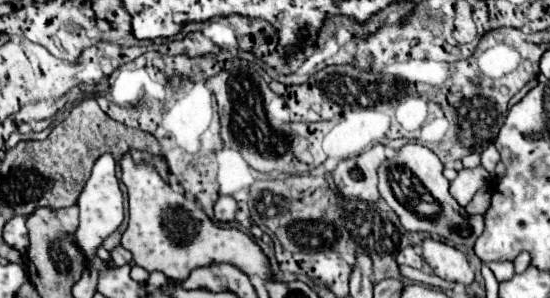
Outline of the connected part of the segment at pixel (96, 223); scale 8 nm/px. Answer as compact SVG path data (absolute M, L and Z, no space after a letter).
M103 154L95 166L93 166L93 174L87 180L85 190L79 196L79 212L81 212L81 224L75 232L77 236L77 246L81 248L81 252L87 256L87 260L91 260L95 256L95 248L101 246L101 242L119 228L119 224L123 222L123 196L115 178L115 160L111 154Z

